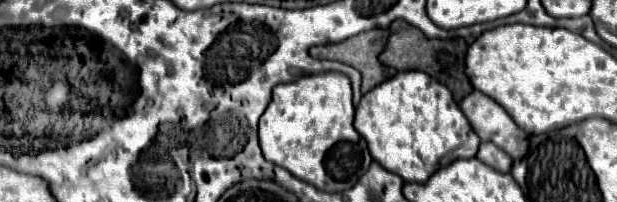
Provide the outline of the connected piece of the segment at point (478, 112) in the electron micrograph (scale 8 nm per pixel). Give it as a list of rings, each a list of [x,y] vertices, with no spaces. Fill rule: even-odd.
[[[473,91],[459,103],[471,127],[479,133],[481,141],[491,141],[503,149],[511,159],[521,159],[527,153],[529,135],[515,125],[507,111],[491,97]]]

